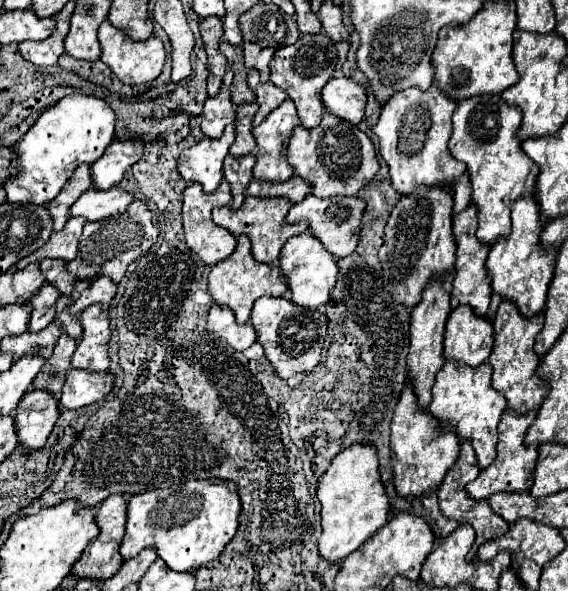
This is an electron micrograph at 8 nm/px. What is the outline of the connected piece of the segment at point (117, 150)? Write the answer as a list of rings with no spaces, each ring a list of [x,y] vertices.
[[[140,139],[130,141],[114,141],[104,155],[92,165],[92,177],[96,189],[110,189],[118,185],[128,167],[132,167],[144,151],[144,143]]]

